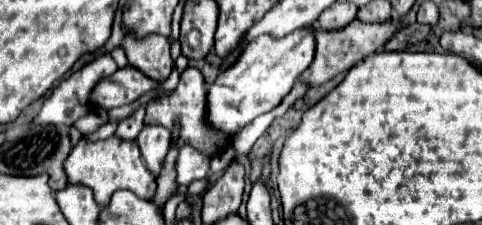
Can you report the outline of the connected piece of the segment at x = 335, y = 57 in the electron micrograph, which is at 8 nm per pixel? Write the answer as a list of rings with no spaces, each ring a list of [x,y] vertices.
[[[356,18],[348,26],[332,30],[332,32],[314,28],[314,38],[316,38],[314,60],[300,74],[300,82],[306,82],[306,84],[324,84],[324,82],[332,80],[336,74],[348,70],[354,62],[358,62],[358,60],[366,58],[368,54],[374,54],[378,48],[382,48],[396,34],[398,28],[400,28],[400,22],[396,22],[394,18],[390,18],[386,22],[376,22],[376,24],[366,24],[366,22],[360,22]]]

